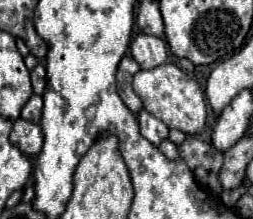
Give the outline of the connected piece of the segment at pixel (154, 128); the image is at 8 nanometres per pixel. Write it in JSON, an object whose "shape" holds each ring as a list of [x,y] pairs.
{"shape":[[[140,110],[138,112],[138,122],[140,122],[140,134],[144,136],[144,138],[148,138],[152,144],[160,144],[166,136],[168,136],[168,126],[162,122],[162,120],[158,120],[158,118],[154,118],[148,110]]]}

